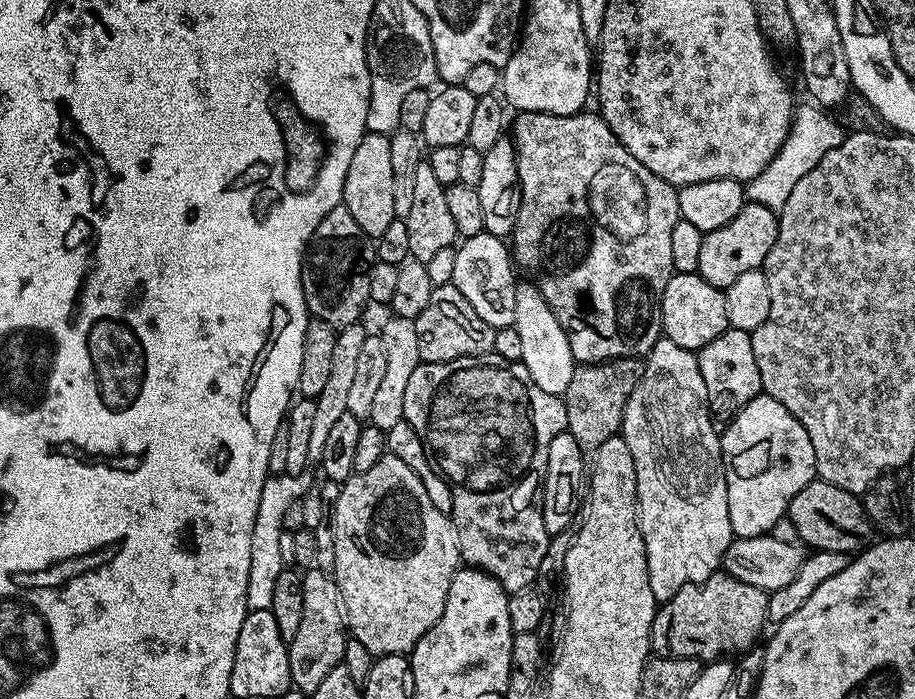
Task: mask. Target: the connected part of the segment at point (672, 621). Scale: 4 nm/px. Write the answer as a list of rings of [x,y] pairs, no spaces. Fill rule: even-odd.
[[[717,574],[701,584],[682,586],[674,598],[657,607],[652,623],[651,651],[657,656],[681,656],[701,662],[727,657],[728,652],[743,654],[757,647],[756,639],[765,635],[768,624],[769,593],[738,582],[738,578]]]

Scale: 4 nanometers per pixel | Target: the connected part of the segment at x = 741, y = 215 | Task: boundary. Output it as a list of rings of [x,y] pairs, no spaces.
[[[745,202],[742,210],[722,226],[722,230],[705,232],[702,238],[702,251],[698,253],[696,271],[710,286],[727,288],[738,278],[738,274],[746,274],[746,270],[763,269],[766,254],[774,246],[780,229],[780,217],[773,209]]]

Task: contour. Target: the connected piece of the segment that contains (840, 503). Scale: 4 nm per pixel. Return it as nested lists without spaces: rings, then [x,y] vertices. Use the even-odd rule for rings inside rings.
[[[819,478],[811,480],[794,494],[786,515],[794,524],[794,530],[798,530],[800,543],[818,552],[856,554],[874,536],[874,527],[864,509],[863,499],[855,492],[847,492]]]

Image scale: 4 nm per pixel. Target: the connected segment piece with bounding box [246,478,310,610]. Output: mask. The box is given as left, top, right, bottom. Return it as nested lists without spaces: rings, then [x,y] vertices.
[[[269,478],[264,481],[250,538],[250,578],[246,586],[246,602],[251,610],[266,610],[274,602],[274,586],[278,582],[278,574],[286,570],[286,548],[282,546],[284,513],[290,503],[306,495],[310,489],[307,483],[302,483],[298,478]]]

